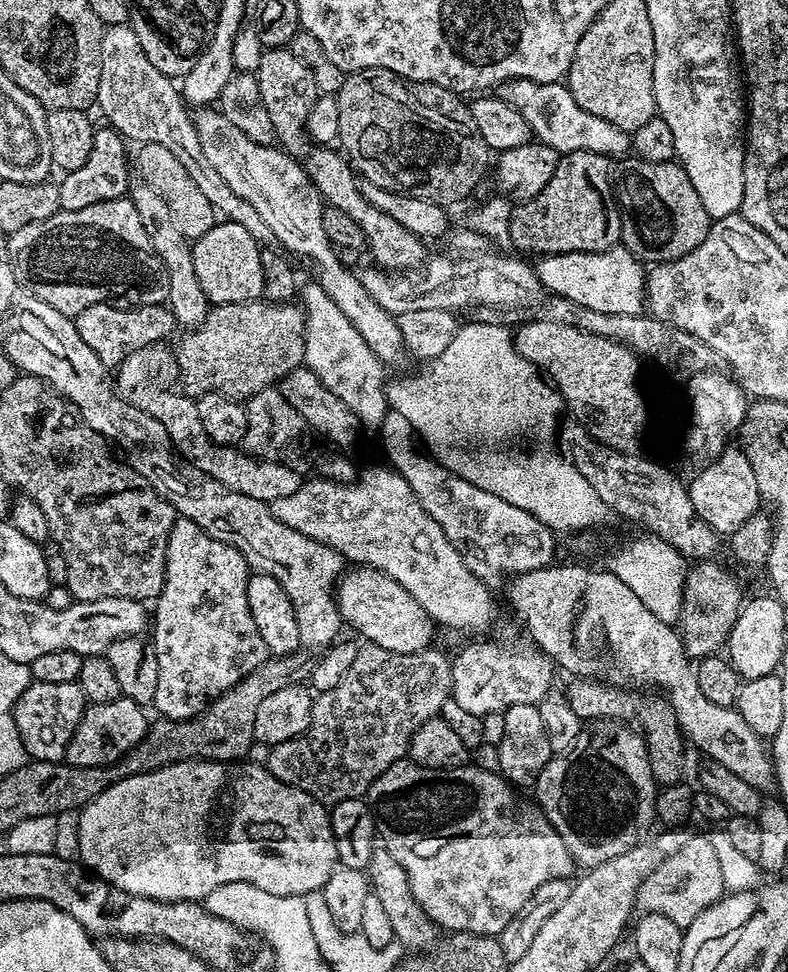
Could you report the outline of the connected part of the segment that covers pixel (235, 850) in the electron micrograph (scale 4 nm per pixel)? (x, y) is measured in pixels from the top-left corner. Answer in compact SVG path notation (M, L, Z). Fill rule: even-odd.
M183 760L177 764L167 764L161 768L153 768L137 773L136 776L127 776L117 784L111 784L98 798L79 809L80 825L76 828L76 836L80 839L80 856L85 869L91 870L100 879L129 892L135 896L145 896L155 900L169 900L178 902L207 901L208 896L218 890L218 886L226 886L226 882L250 882L258 886L258 890L267 890L270 894L279 896L302 896L310 892L323 889L325 882L330 878L332 871L338 867L338 849L336 835L332 833L332 818L329 809L319 804L310 794L274 778L263 763L248 764L249 762L221 762L219 760Z

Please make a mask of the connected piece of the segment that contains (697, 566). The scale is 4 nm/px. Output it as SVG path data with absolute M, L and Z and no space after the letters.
M715 559L693 563L684 577L678 631L684 650L692 658L715 656L727 645L728 635L742 607L740 584Z

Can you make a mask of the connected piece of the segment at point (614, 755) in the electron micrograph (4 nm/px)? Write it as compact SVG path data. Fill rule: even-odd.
M612 718L593 719L587 726L581 727L578 734L578 742L574 742L574 746L568 752L561 752L553 755L552 761L542 770L542 774L534 785L534 791L536 791L536 797L534 797L535 803L544 811L544 816L554 826L554 830L558 830L558 834L562 838L562 842L566 842L566 848L570 850L573 860L581 869L587 870L598 866L602 862L606 862L610 858L618 858L618 854L626 854L626 850L630 850L634 845L640 843L649 835L652 820L657 819L656 815L656 793L658 791L658 785L651 776L651 768L648 765L648 754L645 751L645 737L638 731L631 732L624 724L618 723Z

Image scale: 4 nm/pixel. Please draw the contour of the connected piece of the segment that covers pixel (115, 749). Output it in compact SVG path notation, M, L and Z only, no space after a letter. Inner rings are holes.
M123 698L114 702L88 704L66 746L64 760L79 768L99 764L111 765L138 742L142 742L142 738L147 734L150 720L149 717L144 717L144 712L141 705Z

